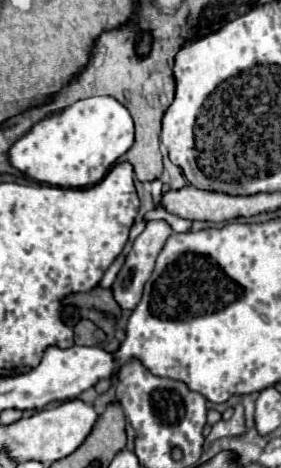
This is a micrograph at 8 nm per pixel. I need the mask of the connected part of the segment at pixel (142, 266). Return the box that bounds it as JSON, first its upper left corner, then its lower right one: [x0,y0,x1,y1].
[111,220,171,310]

